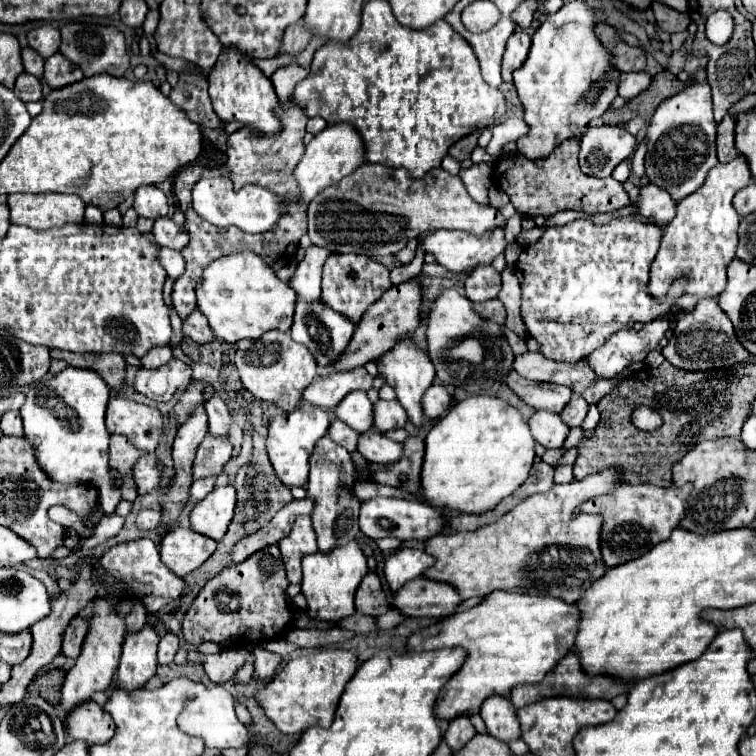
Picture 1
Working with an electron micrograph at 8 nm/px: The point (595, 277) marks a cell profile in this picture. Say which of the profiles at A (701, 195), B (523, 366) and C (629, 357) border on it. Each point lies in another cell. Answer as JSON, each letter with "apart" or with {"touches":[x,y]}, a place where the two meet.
{"A":{"touches":[670,286]},"B":{"touches":[560,361]},"C":{"touches":[607,339]}}

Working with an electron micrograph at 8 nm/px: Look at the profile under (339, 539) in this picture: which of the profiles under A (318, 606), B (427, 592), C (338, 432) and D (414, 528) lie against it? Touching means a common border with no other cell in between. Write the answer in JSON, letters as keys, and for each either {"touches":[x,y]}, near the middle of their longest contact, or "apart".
{"A":{"touches":[336,546]},"B":"apart","C":{"touches":[337,443]},"D":{"touches":[358,517]}}

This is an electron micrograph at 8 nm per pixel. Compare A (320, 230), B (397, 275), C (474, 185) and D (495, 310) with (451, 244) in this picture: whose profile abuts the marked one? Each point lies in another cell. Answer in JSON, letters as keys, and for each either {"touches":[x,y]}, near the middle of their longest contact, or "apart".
{"A":{"touches":[468,232]},"B":{"touches":[422,247]},"C":"apart","D":"apart"}

